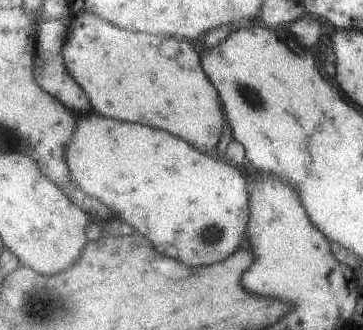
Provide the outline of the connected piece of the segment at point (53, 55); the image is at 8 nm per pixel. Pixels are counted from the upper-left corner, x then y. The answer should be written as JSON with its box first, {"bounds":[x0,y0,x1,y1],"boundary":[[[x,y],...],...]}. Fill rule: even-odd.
{"bounds":[34,18,92,114],"boundary":[[[70,18],[64,20],[49,19],[44,20],[41,24],[37,24],[37,45],[34,50],[34,78],[40,84],[42,90],[46,94],[54,96],[58,102],[62,102],[69,110],[76,110],[80,114],[88,114],[92,112],[92,102],[88,98],[88,94],[82,90],[82,86],[70,76],[68,68],[64,66],[64,58],[62,58],[62,48],[64,48],[64,40],[68,34],[68,24]]]}

